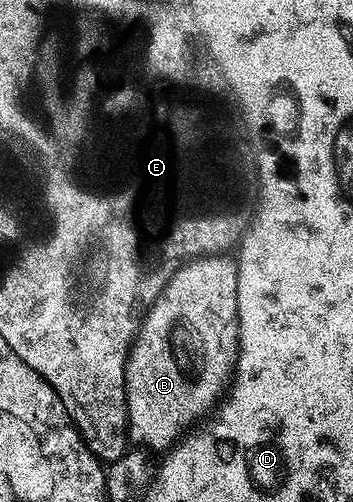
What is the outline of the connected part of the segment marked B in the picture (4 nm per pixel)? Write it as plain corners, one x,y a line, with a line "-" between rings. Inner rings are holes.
231,255
196,257
180,265
177,272
167,280
163,293
147,310
139,332
131,342
125,367
127,423
132,442
144,441
148,446
143,445
148,450
170,450
184,436
185,430
196,424
194,421
202,413
207,415
212,412
213,406
228,388
233,377
235,359
239,355
238,270
236,258

